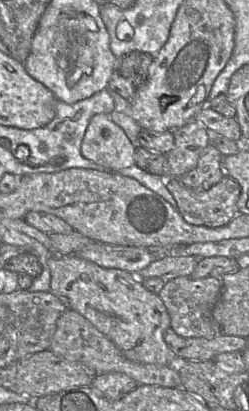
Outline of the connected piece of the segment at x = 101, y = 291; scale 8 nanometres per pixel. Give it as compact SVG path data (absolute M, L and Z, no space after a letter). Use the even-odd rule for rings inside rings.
M77 254L55 255L45 261L50 269L50 291L60 297L68 306L93 324L109 338L130 361L141 364L176 366L177 358L164 340L164 332L171 327L170 317L160 296L148 291L136 274L108 269L79 257Z

